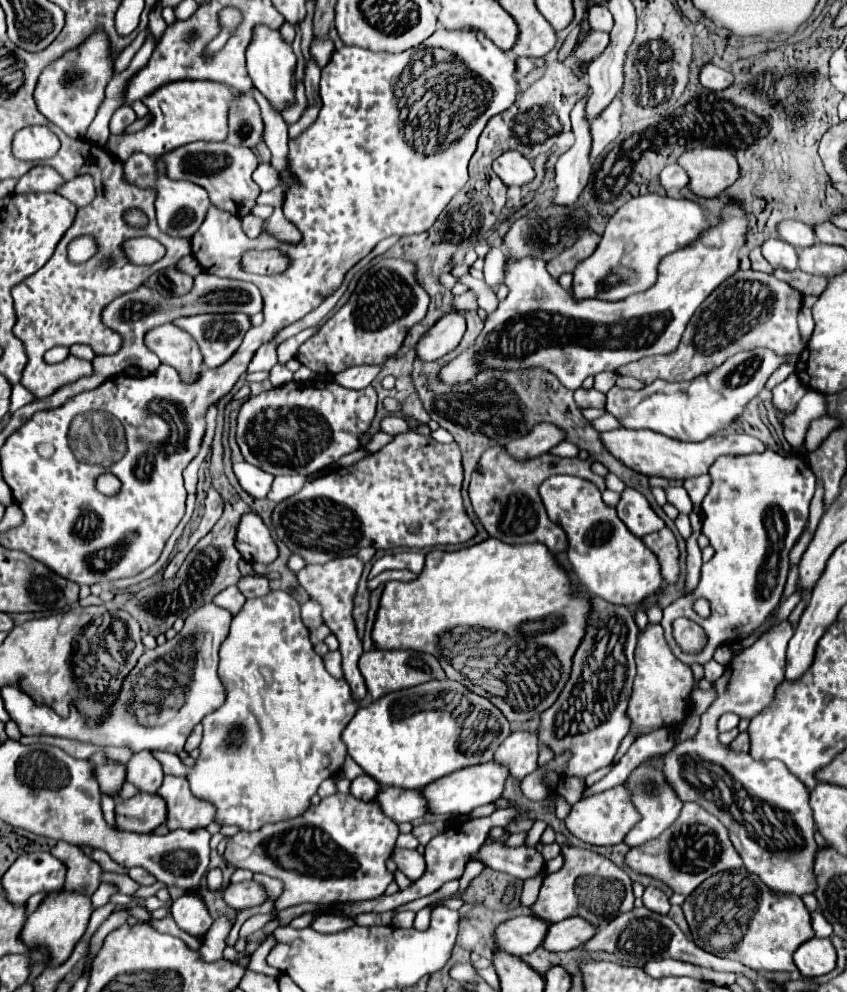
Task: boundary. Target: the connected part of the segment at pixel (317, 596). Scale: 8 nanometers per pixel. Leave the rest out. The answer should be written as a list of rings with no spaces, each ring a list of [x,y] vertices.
[[[352,555],[352,557],[332,559],[330,563],[324,563],[324,565],[306,565],[304,569],[300,569],[296,573],[298,585],[302,589],[306,589],[306,593],[314,601],[318,601],[322,605],[322,619],[328,625],[328,629],[336,635],[336,639],[340,641],[344,679],[348,681],[348,685],[354,691],[354,697],[356,699],[364,699],[366,697],[364,677],[360,675],[360,669],[358,669],[358,659],[362,655],[362,641],[358,639],[356,623],[354,623],[354,617],[352,617],[354,595],[356,595],[356,589],[358,589],[358,581],[360,581],[362,569],[364,569],[364,563],[356,555]]]

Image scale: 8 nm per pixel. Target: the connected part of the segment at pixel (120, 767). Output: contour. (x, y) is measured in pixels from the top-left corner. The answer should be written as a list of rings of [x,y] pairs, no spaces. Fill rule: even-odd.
[[[108,759],[104,765],[94,765],[94,777],[98,779],[102,793],[110,797],[118,797],[122,783],[126,781],[126,765]]]

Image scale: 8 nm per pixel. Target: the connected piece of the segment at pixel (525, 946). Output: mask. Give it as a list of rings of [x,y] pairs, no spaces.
[[[514,917],[498,925],[496,929],[496,943],[500,949],[508,951],[510,955],[522,957],[526,953],[536,951],[546,937],[550,921],[542,917]]]

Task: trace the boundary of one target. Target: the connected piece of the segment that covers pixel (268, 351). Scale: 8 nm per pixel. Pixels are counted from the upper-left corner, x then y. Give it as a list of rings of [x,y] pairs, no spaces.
[[[270,341],[270,343],[264,343],[264,345],[256,351],[256,355],[254,355],[254,359],[250,361],[246,373],[270,371],[276,363],[278,363],[278,357],[276,357],[276,343]]]

